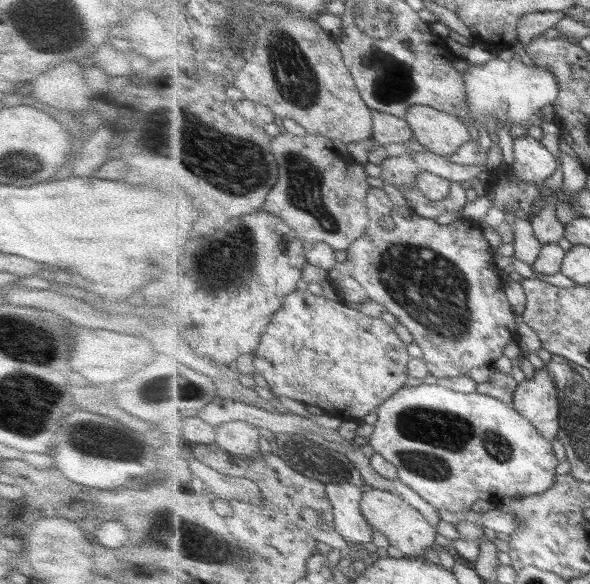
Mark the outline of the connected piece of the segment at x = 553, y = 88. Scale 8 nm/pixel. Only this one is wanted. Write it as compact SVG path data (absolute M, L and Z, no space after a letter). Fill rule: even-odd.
M500 54L483 65L471 65L463 76L472 119L466 118L462 121L476 123L480 129L486 129L489 133L494 132L497 136L499 128L505 124L536 125L543 128L543 124L538 123L536 114L548 105L554 106L560 97L559 78L551 68L542 68L539 65L529 67L523 60L519 61L519 58L510 58L508 55Z

